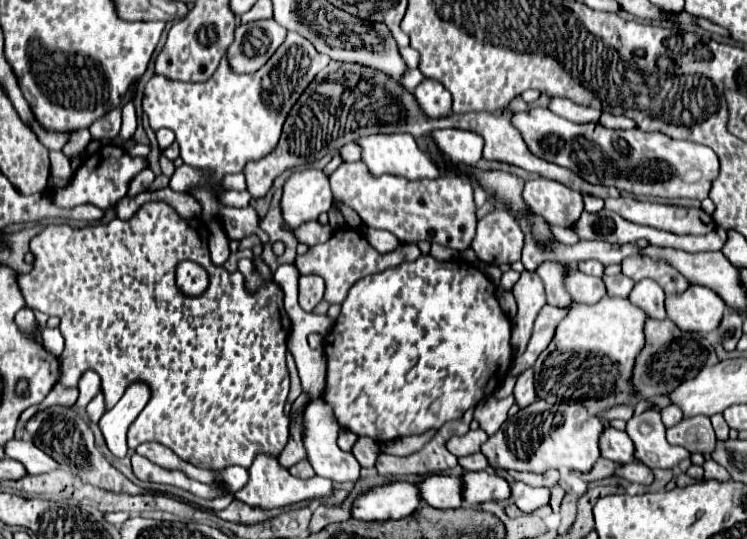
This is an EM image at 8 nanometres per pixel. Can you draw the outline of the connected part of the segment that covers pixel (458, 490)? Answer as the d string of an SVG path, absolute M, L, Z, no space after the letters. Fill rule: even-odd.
M432 474L420 484L422 500L434 508L460 508L462 502L462 476Z

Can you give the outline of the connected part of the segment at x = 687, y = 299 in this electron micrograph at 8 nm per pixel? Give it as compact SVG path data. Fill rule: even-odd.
M690 284L678 296L666 296L668 318L688 332L712 332L726 312L724 300L710 288Z

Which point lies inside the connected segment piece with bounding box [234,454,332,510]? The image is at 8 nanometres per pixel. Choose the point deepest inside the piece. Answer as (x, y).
(271, 486)

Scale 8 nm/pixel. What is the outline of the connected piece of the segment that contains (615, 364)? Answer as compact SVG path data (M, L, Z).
M604 296L592 306L572 306L568 316L558 324L552 342L534 364L538 398L548 404L580 402L594 414L614 406L636 406L644 398L630 384L630 376L644 344L644 324L646 312L632 306L626 298Z

